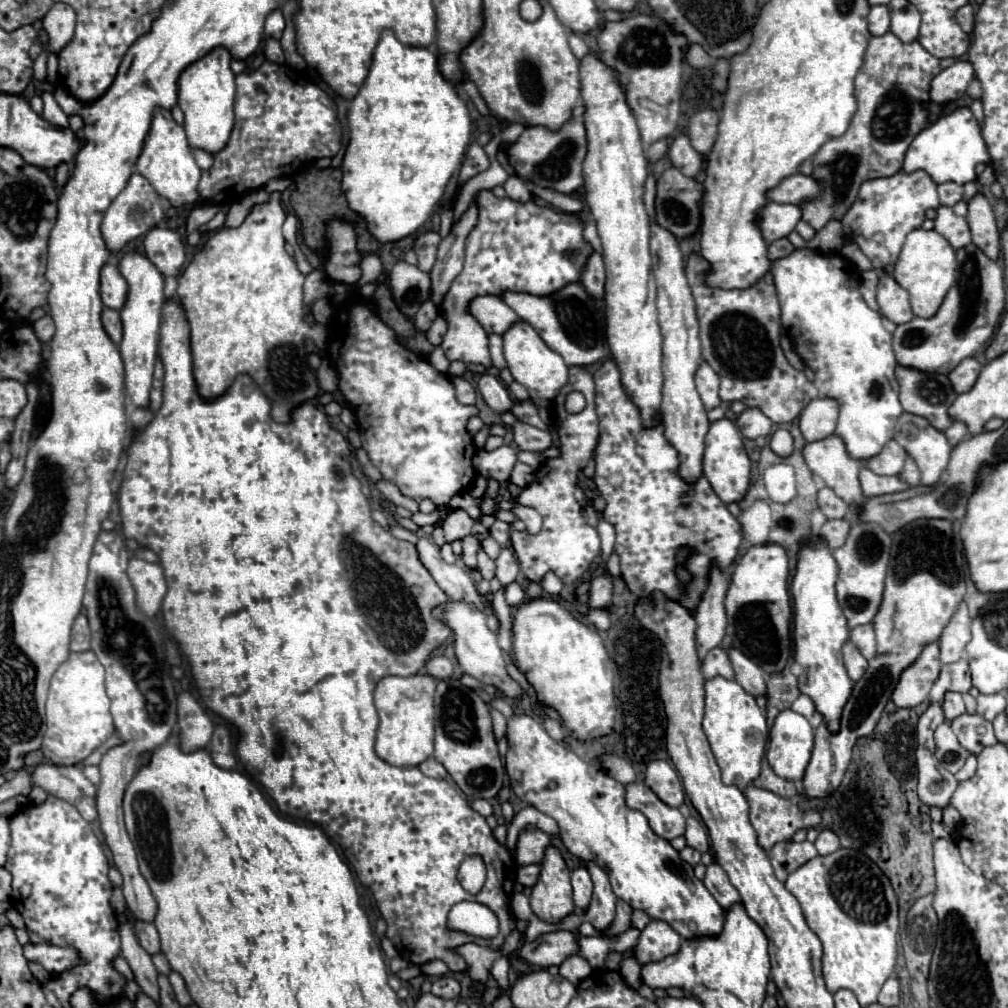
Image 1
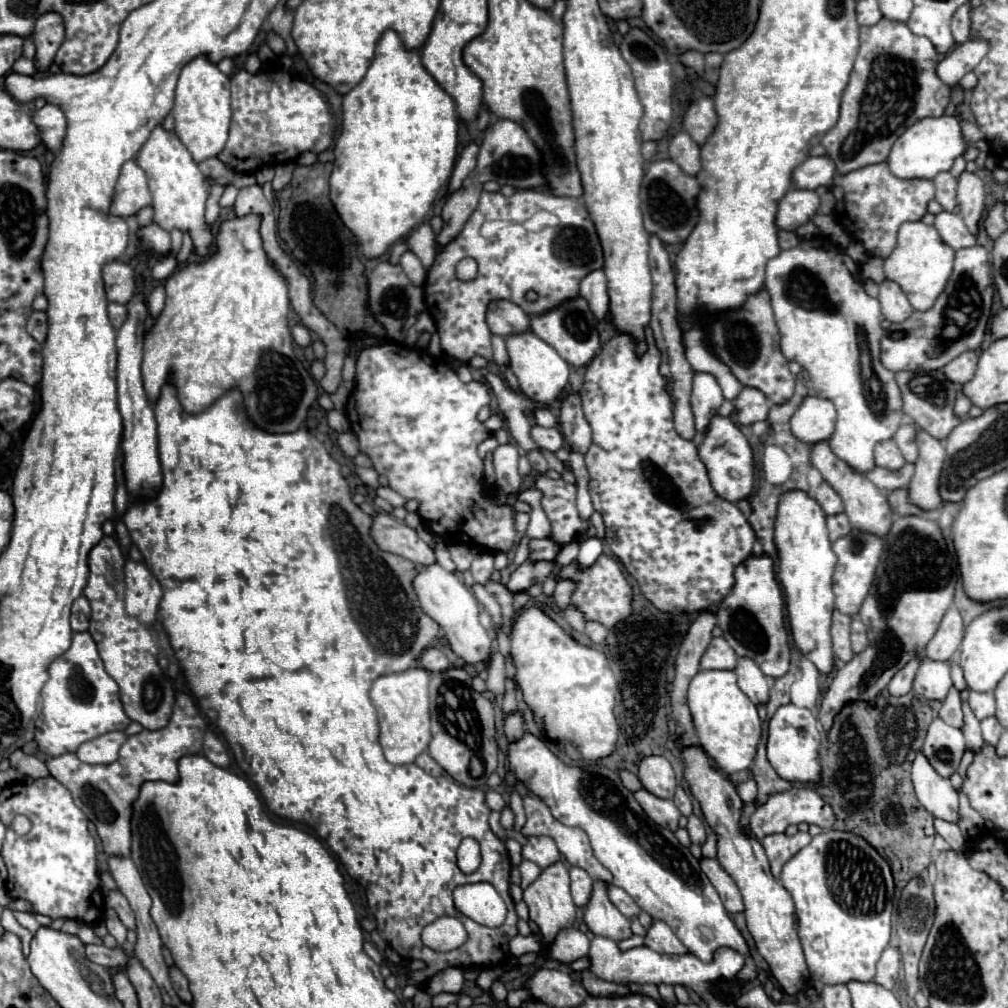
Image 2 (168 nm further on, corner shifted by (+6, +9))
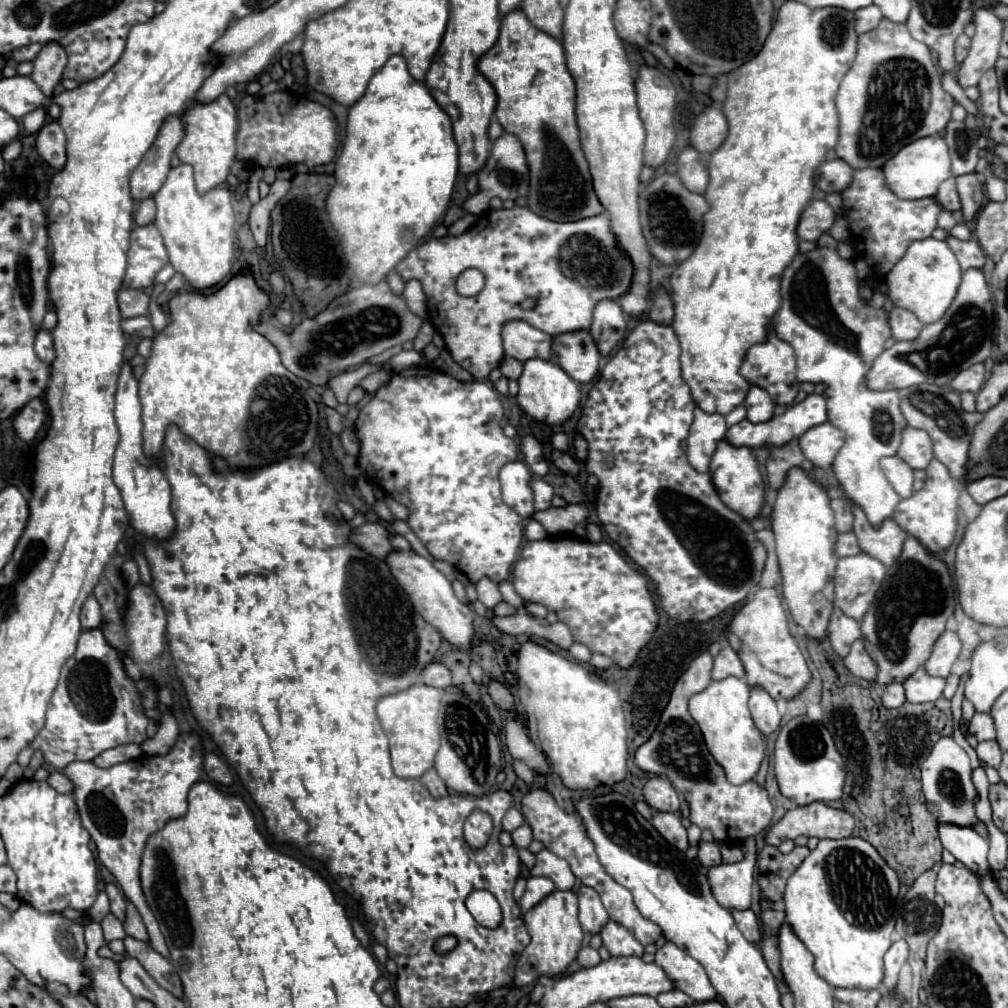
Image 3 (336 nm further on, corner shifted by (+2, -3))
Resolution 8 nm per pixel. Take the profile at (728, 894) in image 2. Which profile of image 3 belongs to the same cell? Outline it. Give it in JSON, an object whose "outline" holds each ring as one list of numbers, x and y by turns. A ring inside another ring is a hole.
{"outline":[[733,909,733,911,731,911,731,915,733,915,733,919,735,919,735,923,737,923,739,931,743,933,743,937,745,937,747,941,757,943,757,941,761,939,759,921,757,921,757,915,753,913,753,909,743,909,743,911]]}

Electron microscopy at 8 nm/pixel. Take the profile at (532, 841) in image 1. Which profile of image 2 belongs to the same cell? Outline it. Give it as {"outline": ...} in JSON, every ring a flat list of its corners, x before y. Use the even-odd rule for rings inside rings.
{"outline":[[541,835,541,837,529,837,527,839,527,843,523,845,523,859,533,861,541,869,545,869,547,865,553,865,555,861,559,861,561,853,555,847,551,837]]}

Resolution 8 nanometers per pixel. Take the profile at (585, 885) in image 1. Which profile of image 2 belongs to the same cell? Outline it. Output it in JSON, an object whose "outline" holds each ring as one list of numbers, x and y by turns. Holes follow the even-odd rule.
{"outline":[[571,867,571,895,577,907,585,907,589,903,591,891,593,891,593,879,587,875,587,871,579,867]]}

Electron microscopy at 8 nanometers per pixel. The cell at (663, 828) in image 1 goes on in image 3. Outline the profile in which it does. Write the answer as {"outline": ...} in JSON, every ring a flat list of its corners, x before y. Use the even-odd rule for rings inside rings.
{"outline":[[655,811,653,819,651,819,653,827,679,851,687,851,689,843,687,843,687,831,681,825,681,817,677,813,661,813]]}

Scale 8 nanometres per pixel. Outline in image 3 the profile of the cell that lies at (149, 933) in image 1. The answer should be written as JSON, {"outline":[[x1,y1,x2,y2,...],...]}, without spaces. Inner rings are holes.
{"outline":[[107,885,107,895,109,895,109,901,111,901,111,913,119,919,119,921,125,921,125,897,123,893,119,891,117,885]]}

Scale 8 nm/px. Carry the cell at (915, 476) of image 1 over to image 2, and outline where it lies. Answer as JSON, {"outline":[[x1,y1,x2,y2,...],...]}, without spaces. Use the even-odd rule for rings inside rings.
{"outline":[[909,423,909,425,901,425,901,427,897,429,895,437,893,437,893,441,897,443,897,447,899,447,899,451,903,453,905,461,909,461,909,463,915,463,915,459,917,459,917,443,915,443,917,431,919,431,919,429]]}

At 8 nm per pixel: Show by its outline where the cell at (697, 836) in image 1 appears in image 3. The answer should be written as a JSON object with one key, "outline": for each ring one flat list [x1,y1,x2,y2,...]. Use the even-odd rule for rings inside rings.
{"outline":[[701,841,699,843,699,855,697,855,699,863,703,867,715,867,715,865,721,865,721,853,719,853,719,843,711,841,711,843,705,843]]}

